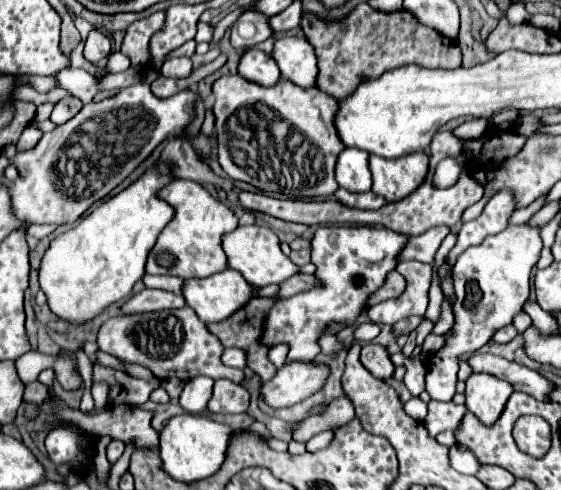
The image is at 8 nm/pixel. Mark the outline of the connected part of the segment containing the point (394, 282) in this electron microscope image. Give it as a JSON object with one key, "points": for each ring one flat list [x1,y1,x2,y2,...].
{"points":[[389,272,387,280,385,280,385,288,379,288,371,298,369,298,369,306,375,306,379,302,385,302,385,300,393,300,397,296,401,296,405,290,405,278,399,274,399,272]]}

